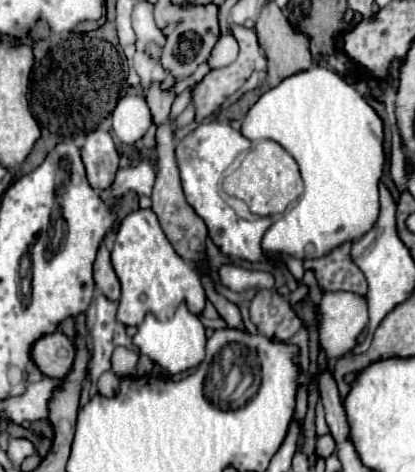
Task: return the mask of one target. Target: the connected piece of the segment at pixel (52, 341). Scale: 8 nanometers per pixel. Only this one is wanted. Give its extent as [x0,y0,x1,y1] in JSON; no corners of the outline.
[31,331,75,379]

